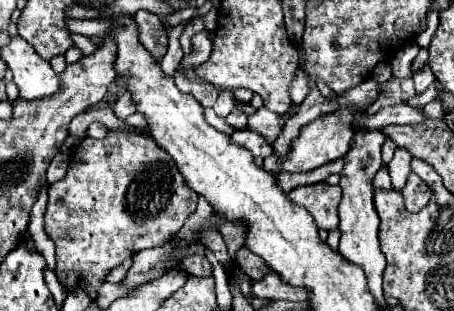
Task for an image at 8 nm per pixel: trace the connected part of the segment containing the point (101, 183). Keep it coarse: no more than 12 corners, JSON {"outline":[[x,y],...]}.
{"outline":[[86,137],[52,183],[56,277],[98,289],[198,199],[150,137]]}

